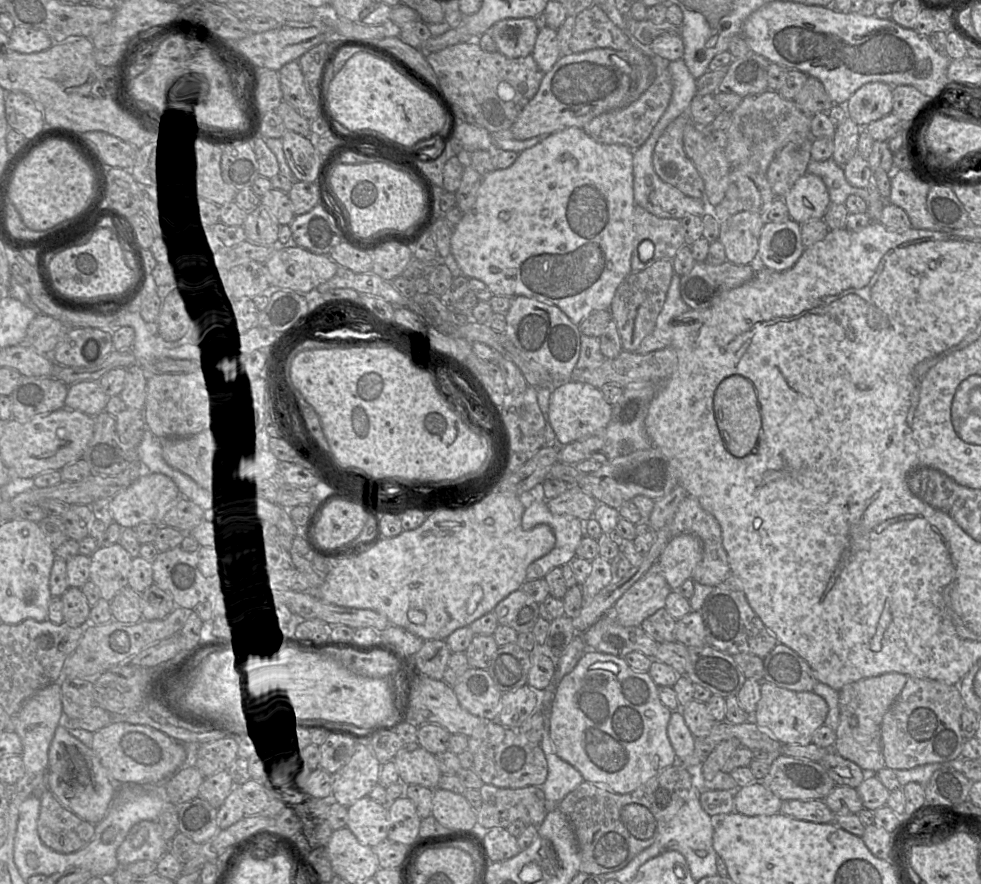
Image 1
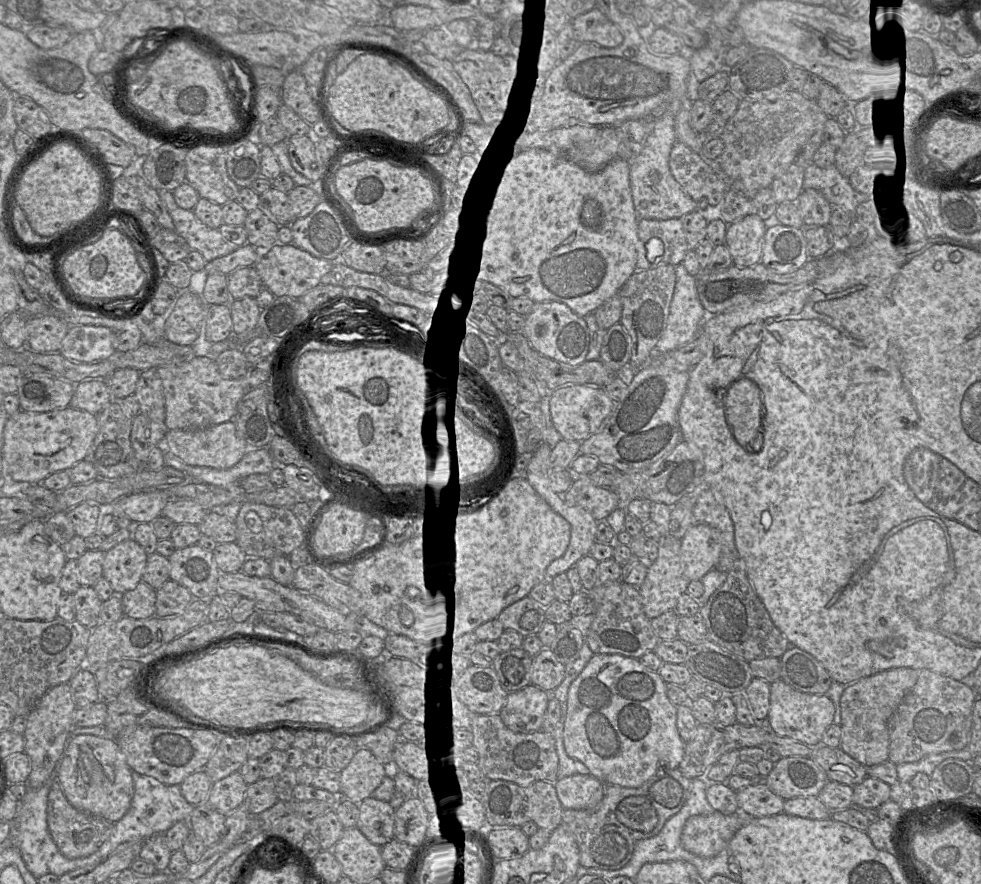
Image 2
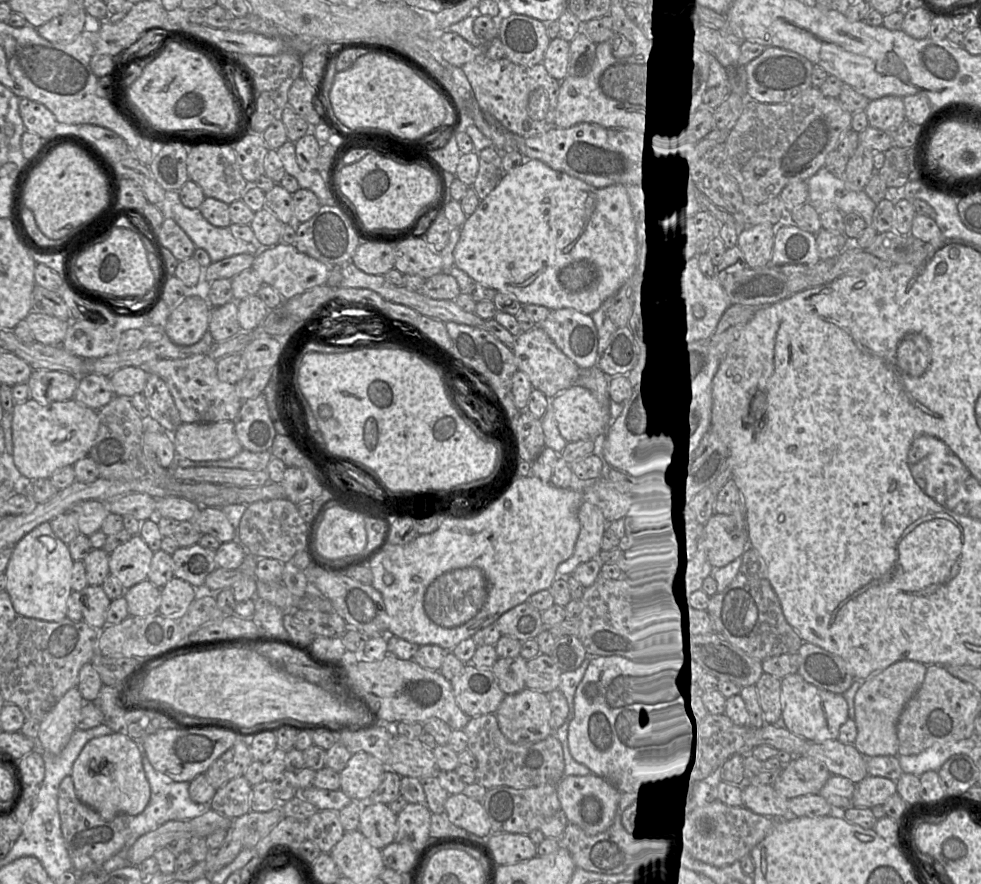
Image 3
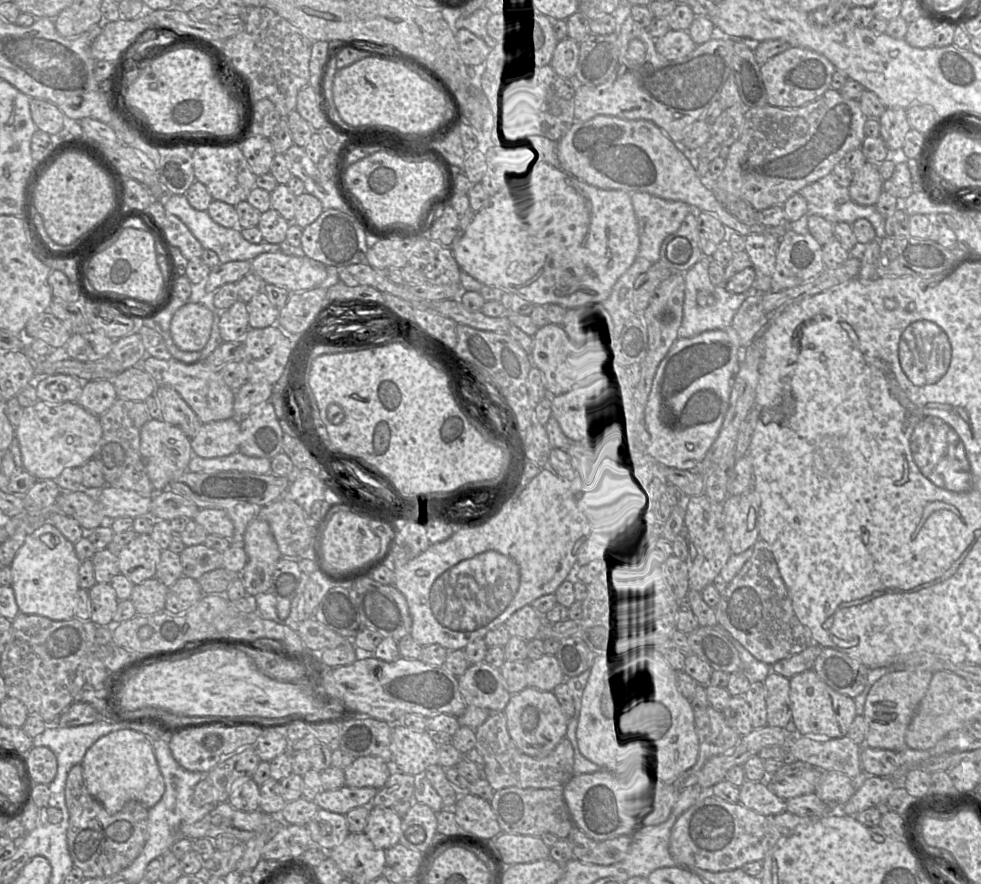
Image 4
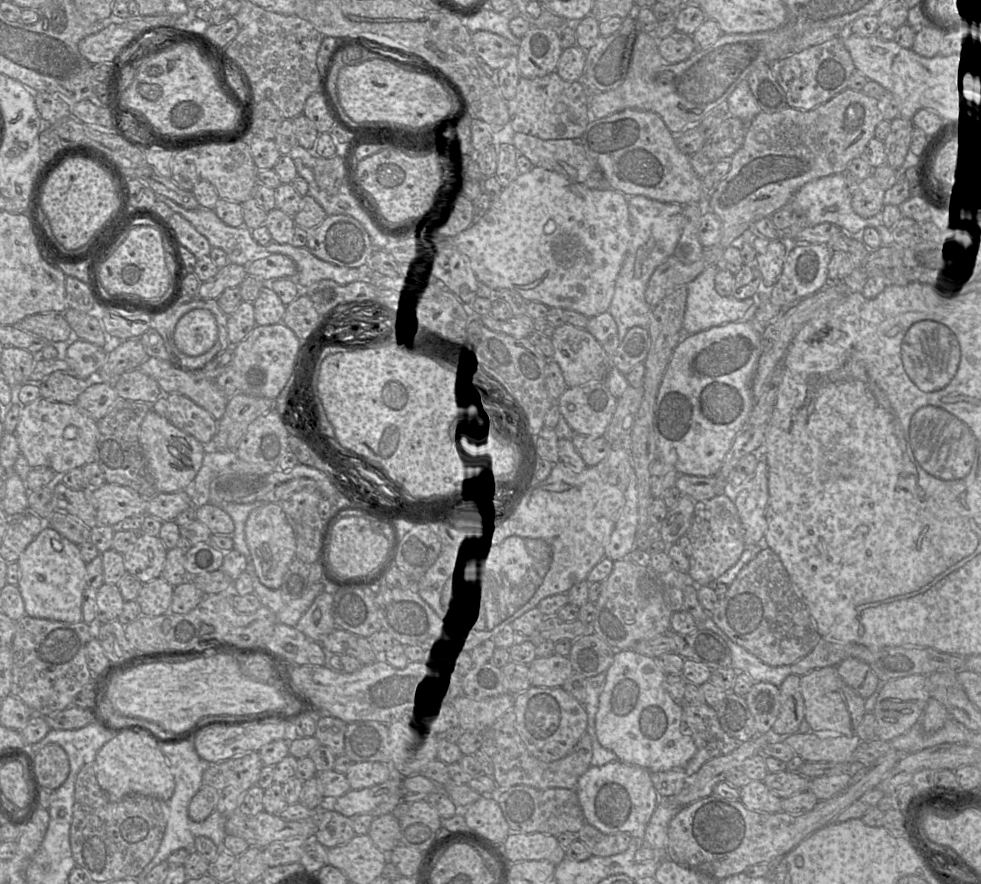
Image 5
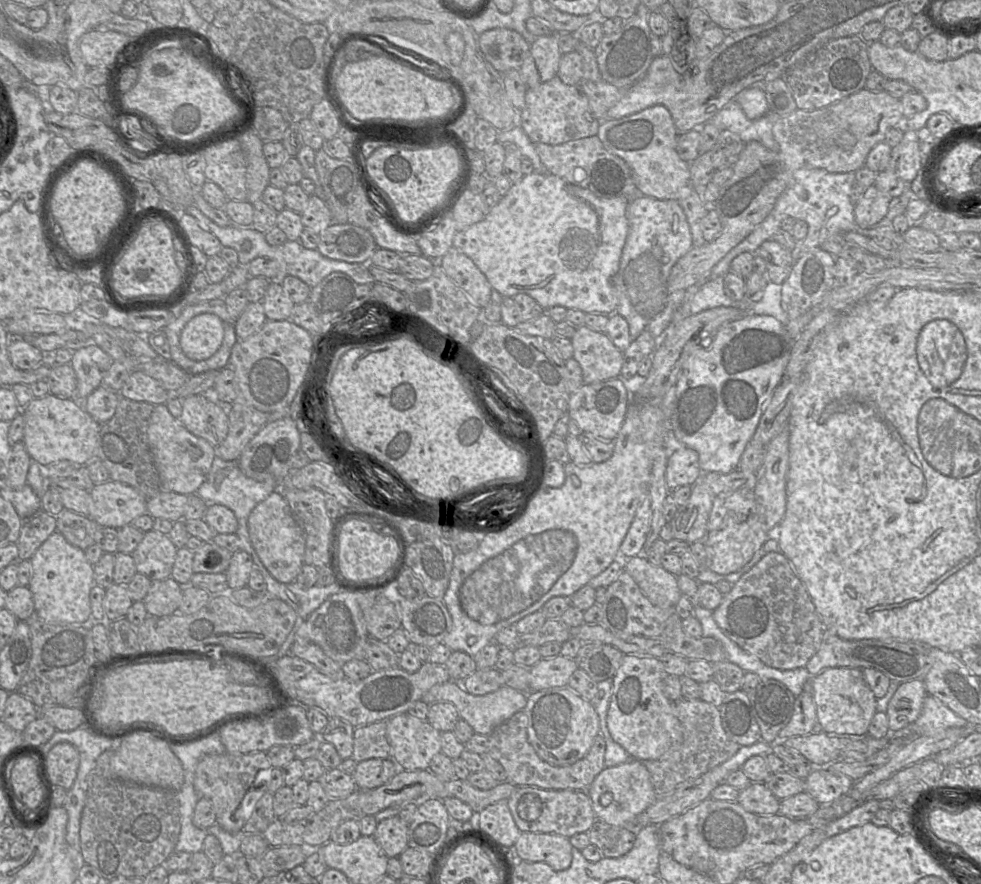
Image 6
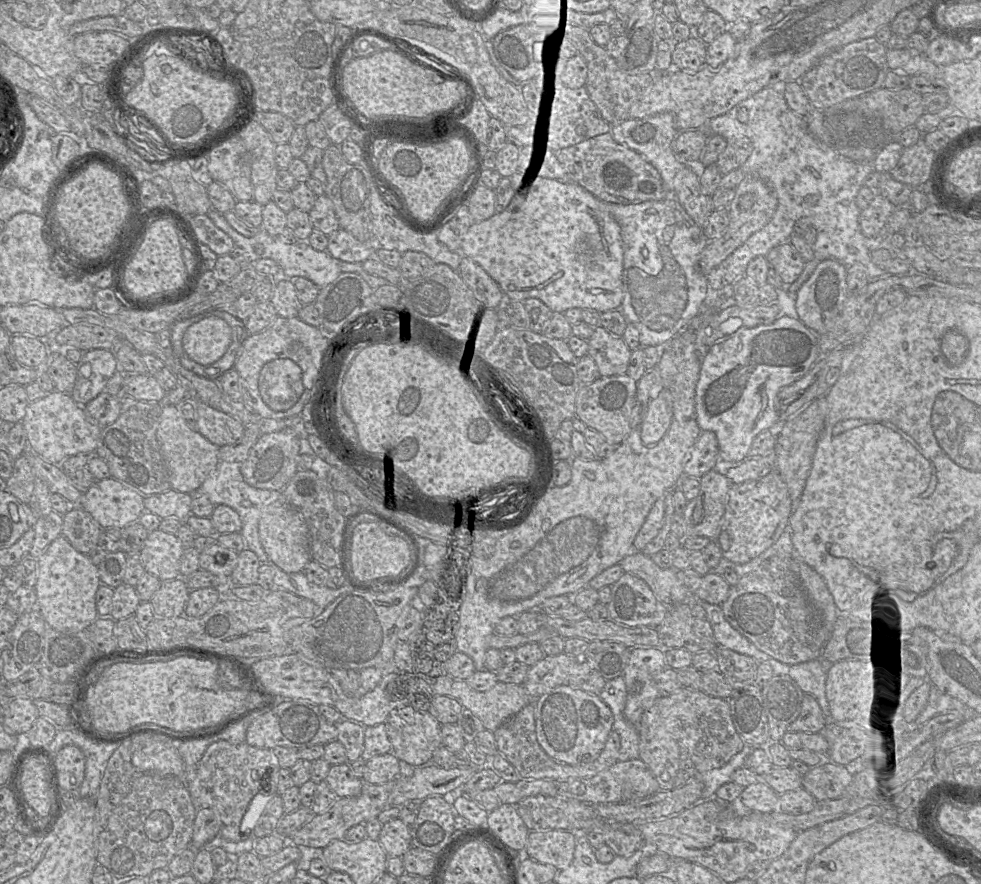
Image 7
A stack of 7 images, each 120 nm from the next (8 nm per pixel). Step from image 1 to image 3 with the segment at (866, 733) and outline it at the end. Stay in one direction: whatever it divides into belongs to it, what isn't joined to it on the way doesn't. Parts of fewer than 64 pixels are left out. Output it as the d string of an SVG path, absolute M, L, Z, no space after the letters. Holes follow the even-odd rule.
M898 661L872 678L858 689L854 698L854 721L857 726L855 748L866 758L873 756L898 756L897 722L904 707L922 685L927 665L912 661Z

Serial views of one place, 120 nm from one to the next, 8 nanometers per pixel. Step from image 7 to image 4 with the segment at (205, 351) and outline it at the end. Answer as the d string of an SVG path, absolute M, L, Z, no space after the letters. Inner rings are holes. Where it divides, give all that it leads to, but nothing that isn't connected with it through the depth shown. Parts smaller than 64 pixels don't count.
M187 302L173 315L170 334L181 351L197 352L209 341L214 312L200 302Z

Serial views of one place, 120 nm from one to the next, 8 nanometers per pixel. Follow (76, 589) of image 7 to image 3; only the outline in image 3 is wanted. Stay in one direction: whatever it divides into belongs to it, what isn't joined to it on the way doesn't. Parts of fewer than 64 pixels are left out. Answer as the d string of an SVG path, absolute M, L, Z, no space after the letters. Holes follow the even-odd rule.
M44 522L25 534L13 547L7 567L5 591L8 593L17 615L43 621L57 622L67 618L67 601L72 593L71 575L74 560L68 544L61 541L52 531L49 522Z

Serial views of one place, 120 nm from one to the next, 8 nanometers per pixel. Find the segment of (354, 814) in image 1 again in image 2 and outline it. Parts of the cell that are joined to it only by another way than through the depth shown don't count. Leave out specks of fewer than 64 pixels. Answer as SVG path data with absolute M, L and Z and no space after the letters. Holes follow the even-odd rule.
M372 796L359 804L357 828L373 844L383 847L394 839L395 810Z

